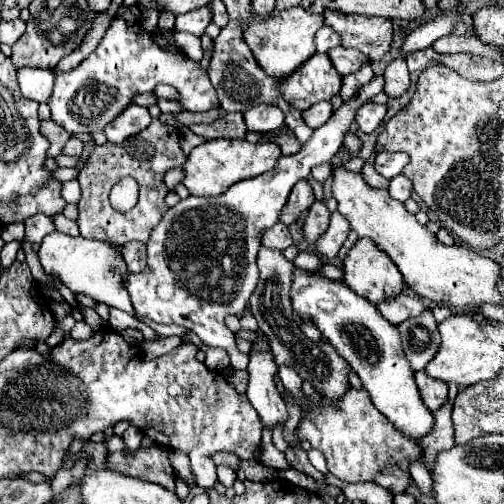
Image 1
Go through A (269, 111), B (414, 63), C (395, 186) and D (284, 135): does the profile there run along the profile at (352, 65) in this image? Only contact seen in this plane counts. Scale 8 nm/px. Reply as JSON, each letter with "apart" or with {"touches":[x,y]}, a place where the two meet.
{"A":"apart","B":"apart","C":"apart","D":"apart"}

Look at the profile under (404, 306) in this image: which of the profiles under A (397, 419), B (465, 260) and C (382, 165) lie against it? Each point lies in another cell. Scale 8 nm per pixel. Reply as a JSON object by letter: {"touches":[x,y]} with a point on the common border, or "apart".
{"A":{"touches":[384,317]},"B":{"touches":[422,299]},"C":"apart"}

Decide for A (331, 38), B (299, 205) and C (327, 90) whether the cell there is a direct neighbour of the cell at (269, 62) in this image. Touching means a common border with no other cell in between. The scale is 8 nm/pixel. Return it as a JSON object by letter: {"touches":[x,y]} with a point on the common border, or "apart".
{"A":{"touches":[314,40]},"B":"apart","C":{"touches":[297,69]}}

